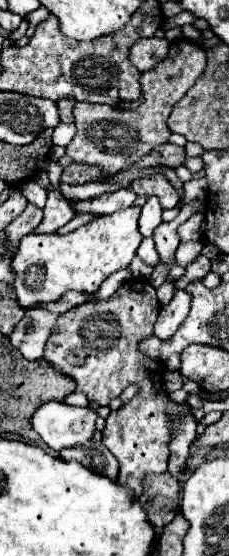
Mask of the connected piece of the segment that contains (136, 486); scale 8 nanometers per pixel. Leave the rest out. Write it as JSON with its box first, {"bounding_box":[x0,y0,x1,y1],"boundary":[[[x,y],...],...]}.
{"bounding_box":[44,280,188,498],"boundary":[[[148,280],[124,282],[108,300],[88,302],[58,316],[54,332],[44,348],[44,360],[76,382],[76,392],[84,392],[88,400],[100,404],[112,402],[130,384],[138,384],[140,392],[120,409],[111,411],[102,430],[102,444],[120,462],[118,482],[132,488],[136,498],[142,494],[142,480],[148,472],[166,472],[168,444],[172,440],[172,422],[188,412],[188,404],[176,404],[162,386],[164,364],[146,358],[138,350],[138,342],[152,334],[160,302]]]}

